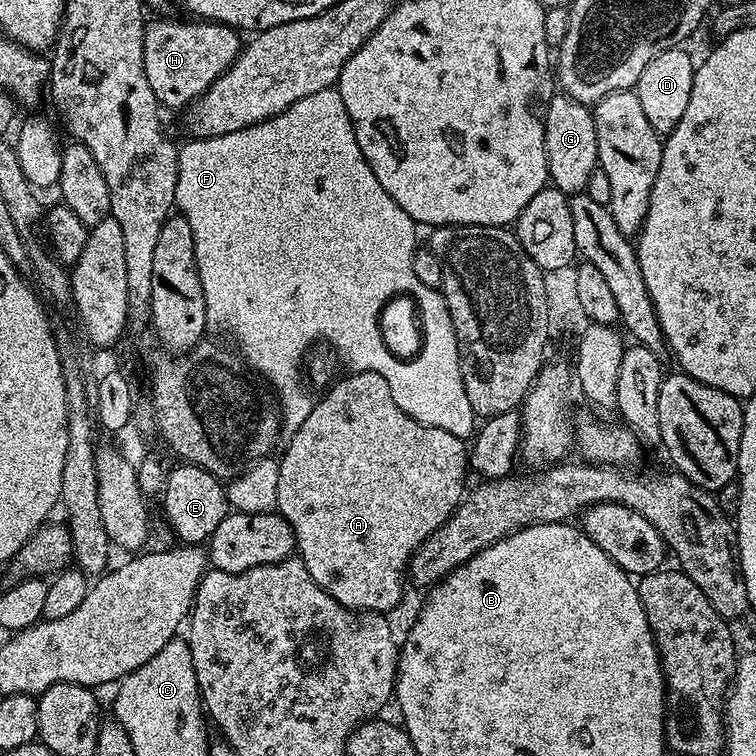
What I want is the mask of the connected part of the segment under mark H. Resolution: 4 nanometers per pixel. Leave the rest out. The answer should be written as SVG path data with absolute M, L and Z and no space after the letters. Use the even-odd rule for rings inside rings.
M152 20L144 25L142 38L142 58L146 66L146 79L150 81L150 90L154 90L157 105L168 108L187 109L193 100L204 95L204 91L235 62L242 51L241 33L227 24L215 22L192 22L183 24L180 20Z

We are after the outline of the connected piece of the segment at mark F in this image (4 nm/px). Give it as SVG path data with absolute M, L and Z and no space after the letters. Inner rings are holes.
M335 87L318 90L318 94L306 94L306 98L294 102L282 114L254 126L234 130L234 134L192 138L187 142L189 144L181 143L178 148L175 207L179 215L184 216L186 222L190 222L190 231L194 233L196 269L202 282L202 294L206 298L206 318L213 329L216 327L220 332L229 332L240 343L239 355L274 389L280 403L281 431L288 436L296 433L313 409L314 396L311 396L307 386L302 383L302 362L306 352L316 342L322 341L333 344L340 351L341 360L350 366L352 372L382 374L382 378L386 378L386 386L390 386L390 395L394 397L394 402L398 402L400 409L410 414L410 418L438 430L450 430L450 434L455 436L471 437L477 431L478 417L470 406L470 398L466 398L466 386L460 369L460 351L456 345L456 331L448 309L448 296L440 288L425 286L414 275L412 255L418 247L418 225L410 218L410 214L406 214L406 210L402 210L402 206L398 206L398 202L394 202L394 198L390 198L390 194L386 194L386 190L382 190L382 182L378 182L374 170L370 170L358 146L352 119L346 110L346 102L342 102L340 91ZM405 290L416 292L416 297L421 301L420 309L426 317L425 323L428 324L428 348L424 348L424 356L420 356L416 364L396 364L396 360L392 360L387 340L384 340L380 333L380 311L384 296Z

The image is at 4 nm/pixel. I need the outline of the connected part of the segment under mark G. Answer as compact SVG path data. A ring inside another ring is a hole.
M553 95L544 115L544 145L551 187L569 194L583 193L590 182L590 174L594 174L598 166L593 109L569 96Z

